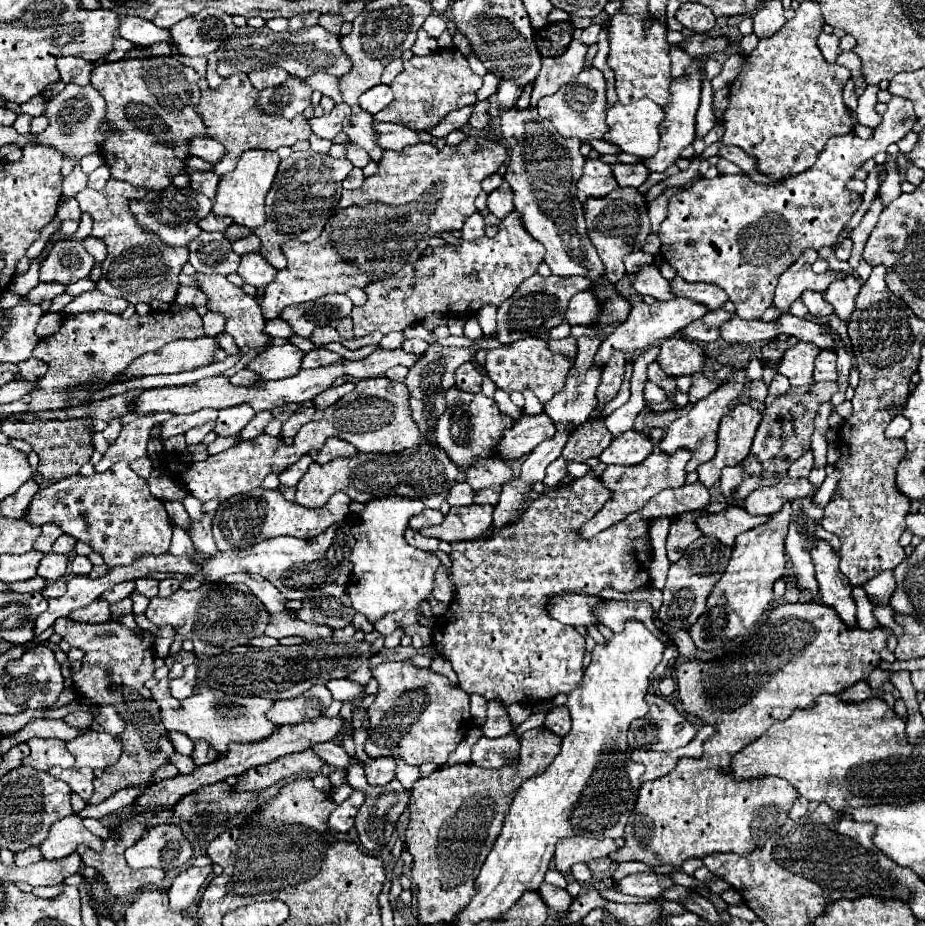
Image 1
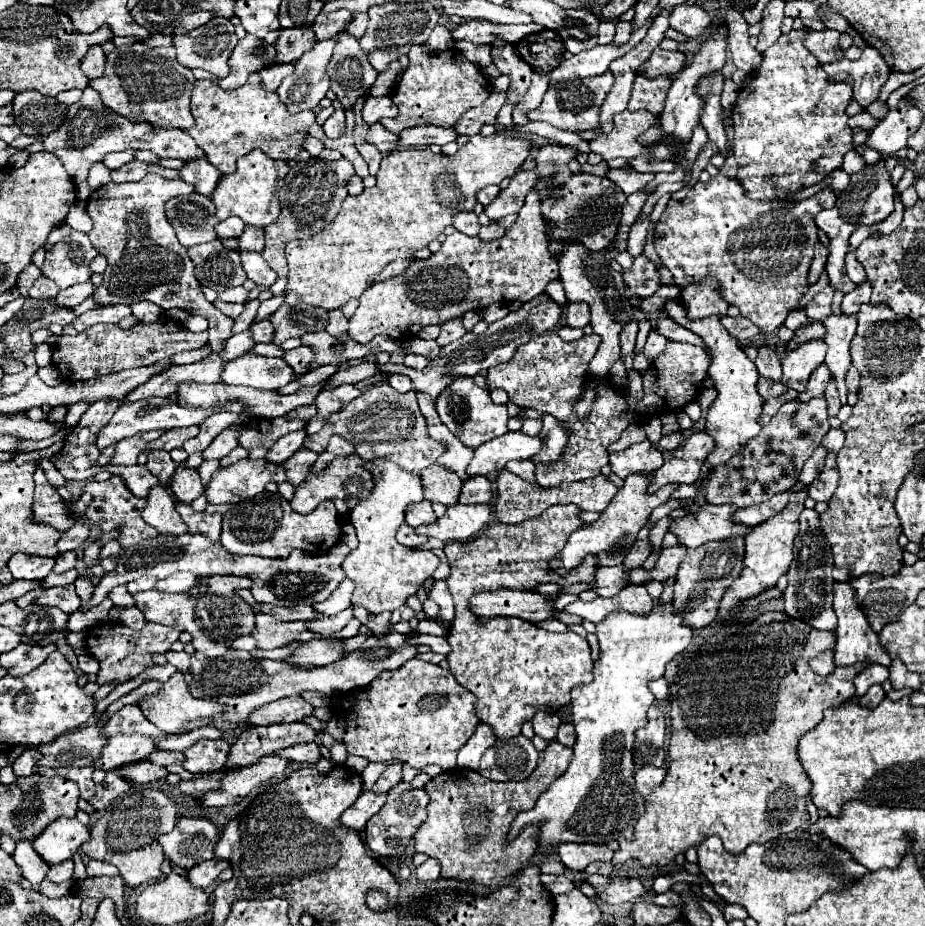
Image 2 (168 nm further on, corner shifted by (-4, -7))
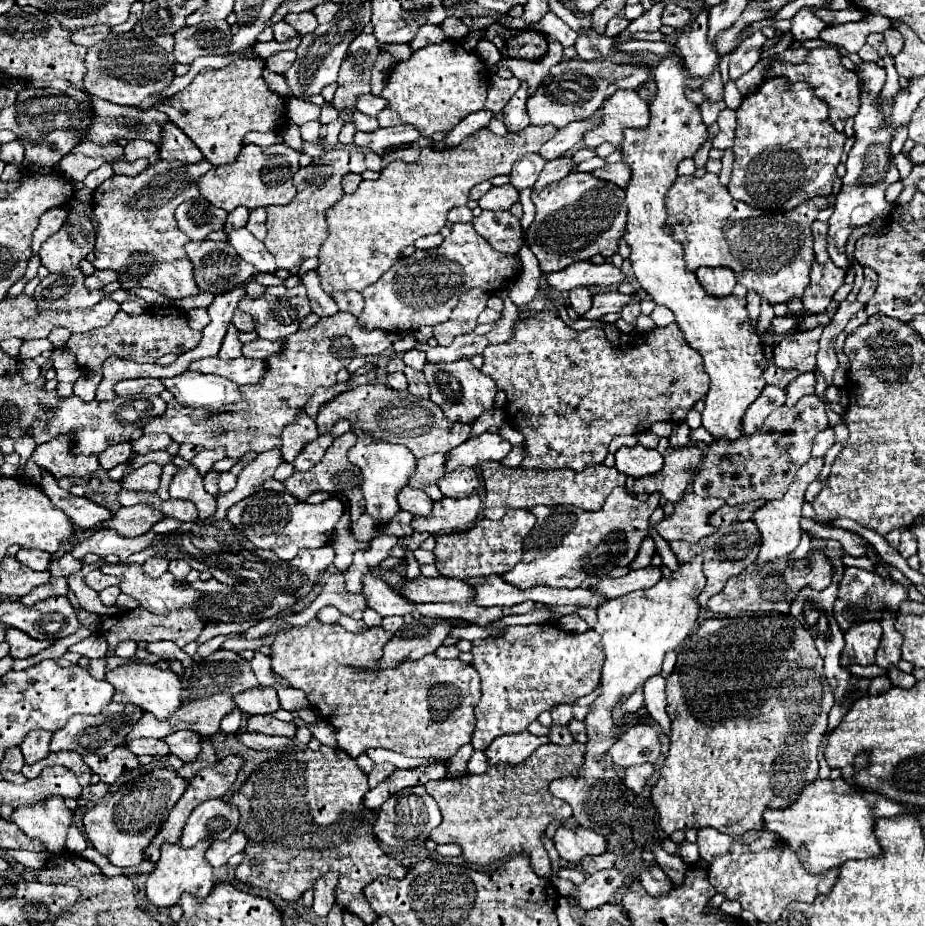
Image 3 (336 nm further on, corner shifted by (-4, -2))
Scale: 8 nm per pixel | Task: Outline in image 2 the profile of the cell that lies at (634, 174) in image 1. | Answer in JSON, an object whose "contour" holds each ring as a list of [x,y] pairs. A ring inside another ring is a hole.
{"contour":[[[623,167],[623,169],[609,169],[607,179],[611,179],[615,185],[619,185],[625,195],[631,195],[635,191],[641,191],[649,181],[653,181],[653,175],[651,173],[637,173],[633,169]]]}

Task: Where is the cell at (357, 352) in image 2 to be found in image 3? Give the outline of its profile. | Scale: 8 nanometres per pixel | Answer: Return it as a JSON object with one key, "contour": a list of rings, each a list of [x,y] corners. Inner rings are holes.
{"contour":[[[337,312],[335,316],[321,318],[309,330],[297,330],[285,340],[281,354],[267,358],[269,372],[253,386],[243,386],[243,400],[233,404],[229,412],[193,410],[181,406],[177,400],[167,404],[167,410],[143,426],[143,434],[165,432],[177,444],[189,442],[203,448],[223,446],[229,458],[239,458],[245,452],[265,452],[281,444],[281,432],[297,412],[305,408],[307,398],[317,386],[329,388],[335,384],[335,374],[345,368],[355,356],[375,356],[391,348],[395,334],[383,330],[361,330],[357,318],[349,312]]]}

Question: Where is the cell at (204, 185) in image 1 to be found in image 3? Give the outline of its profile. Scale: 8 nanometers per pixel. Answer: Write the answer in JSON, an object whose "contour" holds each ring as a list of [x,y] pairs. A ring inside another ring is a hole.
{"contour":[[[167,124],[163,128],[163,140],[159,144],[159,156],[163,160],[179,160],[183,164],[195,164],[197,160],[203,160],[203,154],[193,144],[193,140],[187,138],[185,132],[179,130],[175,124]]]}

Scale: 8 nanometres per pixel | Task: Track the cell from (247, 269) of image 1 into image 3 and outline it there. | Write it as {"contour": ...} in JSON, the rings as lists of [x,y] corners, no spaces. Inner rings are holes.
{"contour":[[[239,228],[235,232],[229,232],[229,244],[237,250],[237,254],[243,260],[253,264],[257,272],[275,272],[277,270],[275,258],[269,254],[265,244],[257,240],[249,230]]]}

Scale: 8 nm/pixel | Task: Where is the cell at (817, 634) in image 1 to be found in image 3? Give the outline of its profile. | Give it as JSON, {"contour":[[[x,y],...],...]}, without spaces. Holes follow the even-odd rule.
{"contour":[[[741,614],[727,618],[711,618],[705,620],[699,628],[691,632],[691,636],[677,648],[677,664],[673,674],[667,678],[667,708],[671,718],[671,736],[669,736],[669,752],[665,764],[661,768],[661,776],[651,790],[651,802],[659,814],[659,828],[671,836],[675,830],[699,830],[711,826],[729,836],[741,836],[749,830],[763,830],[763,812],[767,808],[785,808],[799,798],[799,792],[815,780],[819,762],[817,750],[827,730],[827,714],[833,706],[833,690],[823,676],[823,660],[815,648],[815,640],[805,628],[799,628],[799,622],[789,614]]]}

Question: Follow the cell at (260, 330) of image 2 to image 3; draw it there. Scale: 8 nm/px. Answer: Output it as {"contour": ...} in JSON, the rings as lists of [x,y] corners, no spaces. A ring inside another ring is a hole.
{"contour":[[[235,310],[231,322],[233,322],[235,328],[241,330],[241,332],[253,332],[253,330],[255,330],[255,326],[253,326],[253,318],[247,316],[247,314],[241,312],[241,310]]]}

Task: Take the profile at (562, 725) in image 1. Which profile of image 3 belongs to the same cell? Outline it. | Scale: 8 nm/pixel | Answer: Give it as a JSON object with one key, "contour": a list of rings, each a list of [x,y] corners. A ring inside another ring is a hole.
{"contour":[[[571,720],[567,728],[569,728],[569,732],[573,734],[573,738],[575,738],[577,742],[587,742],[587,734],[585,734],[585,724],[583,724],[583,722]]]}

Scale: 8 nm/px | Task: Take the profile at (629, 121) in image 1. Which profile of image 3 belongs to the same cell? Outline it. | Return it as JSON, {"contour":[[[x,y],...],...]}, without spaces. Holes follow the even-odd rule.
{"contour":[[[619,90],[603,102],[601,124],[583,136],[589,148],[597,148],[603,142],[619,148],[623,144],[625,128],[645,128],[649,120],[649,106],[639,100],[635,90]]]}

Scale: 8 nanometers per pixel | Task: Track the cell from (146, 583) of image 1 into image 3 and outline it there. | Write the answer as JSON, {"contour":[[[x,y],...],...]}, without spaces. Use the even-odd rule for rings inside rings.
{"contour":[[[171,560],[169,562],[169,572],[175,576],[175,580],[177,582],[181,582],[183,586],[187,584],[187,574],[189,574],[189,570],[191,570],[191,566],[185,562],[185,560]]]}

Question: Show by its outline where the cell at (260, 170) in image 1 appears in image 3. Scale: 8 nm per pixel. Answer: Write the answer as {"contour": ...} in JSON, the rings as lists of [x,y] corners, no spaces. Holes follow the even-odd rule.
{"contour":[[[287,144],[273,146],[243,146],[235,164],[219,166],[199,178],[199,192],[213,206],[223,208],[225,212],[235,210],[237,206],[245,206],[249,210],[263,208],[269,204],[287,204],[295,196],[293,176],[299,170],[299,152],[289,148]]]}

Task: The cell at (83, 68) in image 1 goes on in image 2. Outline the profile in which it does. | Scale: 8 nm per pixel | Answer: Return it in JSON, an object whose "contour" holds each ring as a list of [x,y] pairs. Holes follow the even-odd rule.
{"contour":[[[93,45],[87,51],[87,77],[95,79],[103,75],[103,67],[105,67],[105,53],[101,49],[101,45]],[[99,51],[99,53],[97,53]]]}

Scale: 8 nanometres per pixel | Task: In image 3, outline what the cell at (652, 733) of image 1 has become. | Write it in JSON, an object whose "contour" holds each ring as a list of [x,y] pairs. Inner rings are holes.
{"contour":[[[637,722],[635,726],[627,728],[623,738],[615,742],[611,748],[611,758],[617,766],[629,768],[635,764],[655,764],[661,756],[661,742],[659,742],[657,726],[649,722]]]}

